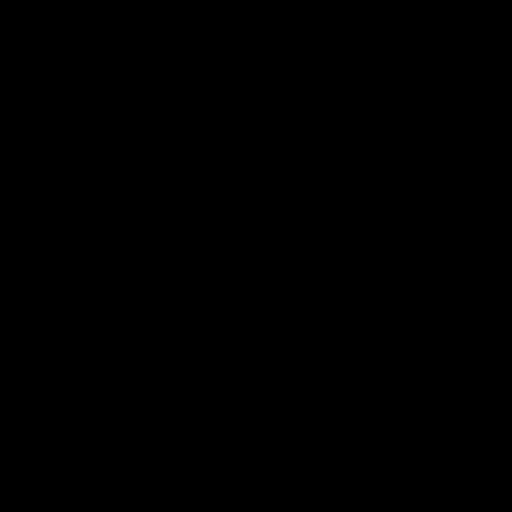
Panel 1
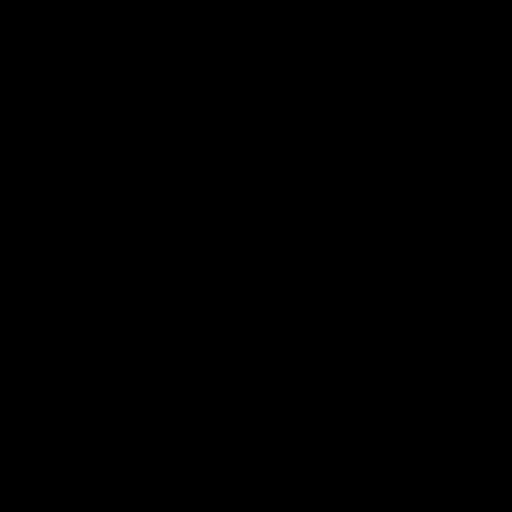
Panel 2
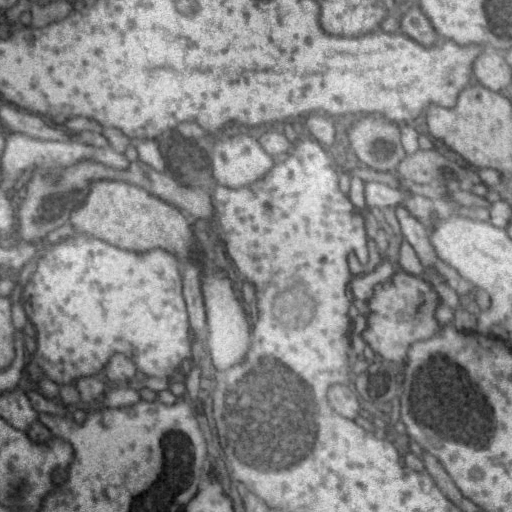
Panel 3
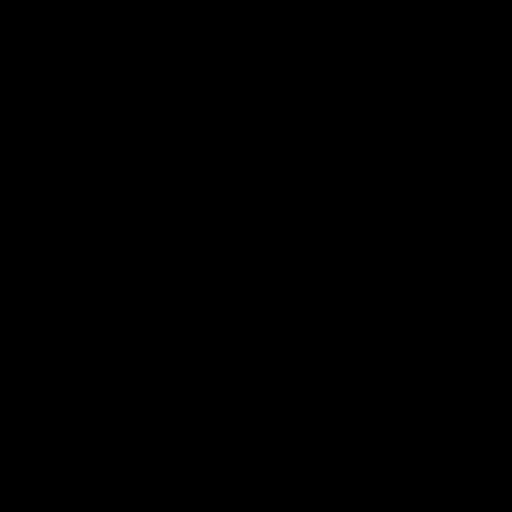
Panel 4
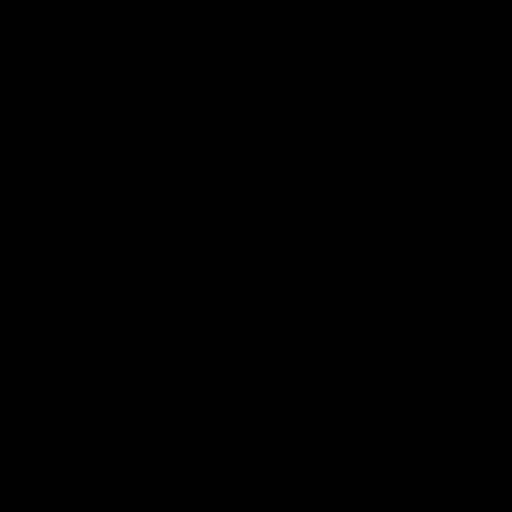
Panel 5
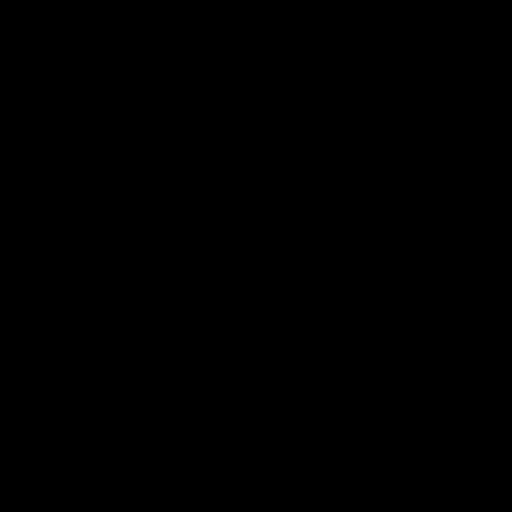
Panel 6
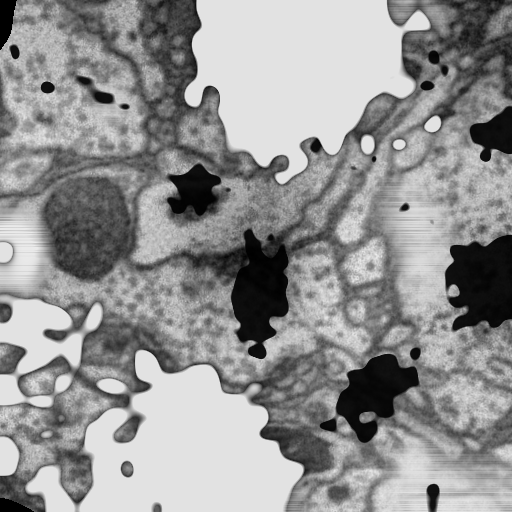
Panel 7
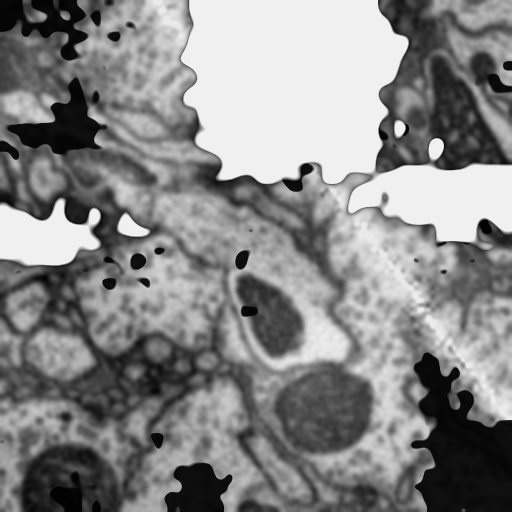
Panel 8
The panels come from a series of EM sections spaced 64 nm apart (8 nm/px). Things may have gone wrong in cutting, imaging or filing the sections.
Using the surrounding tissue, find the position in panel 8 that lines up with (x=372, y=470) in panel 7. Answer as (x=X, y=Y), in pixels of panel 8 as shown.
(x=451, y=45)

